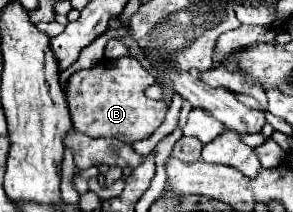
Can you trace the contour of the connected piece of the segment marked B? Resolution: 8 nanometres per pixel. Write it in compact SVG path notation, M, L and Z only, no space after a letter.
M120 57L116 61L100 61L90 69L82 69L68 79L66 101L70 107L74 127L88 137L116 137L126 143L142 141L150 137L168 111L166 101L150 101L144 91L154 83L154 77L142 69L132 57Z

